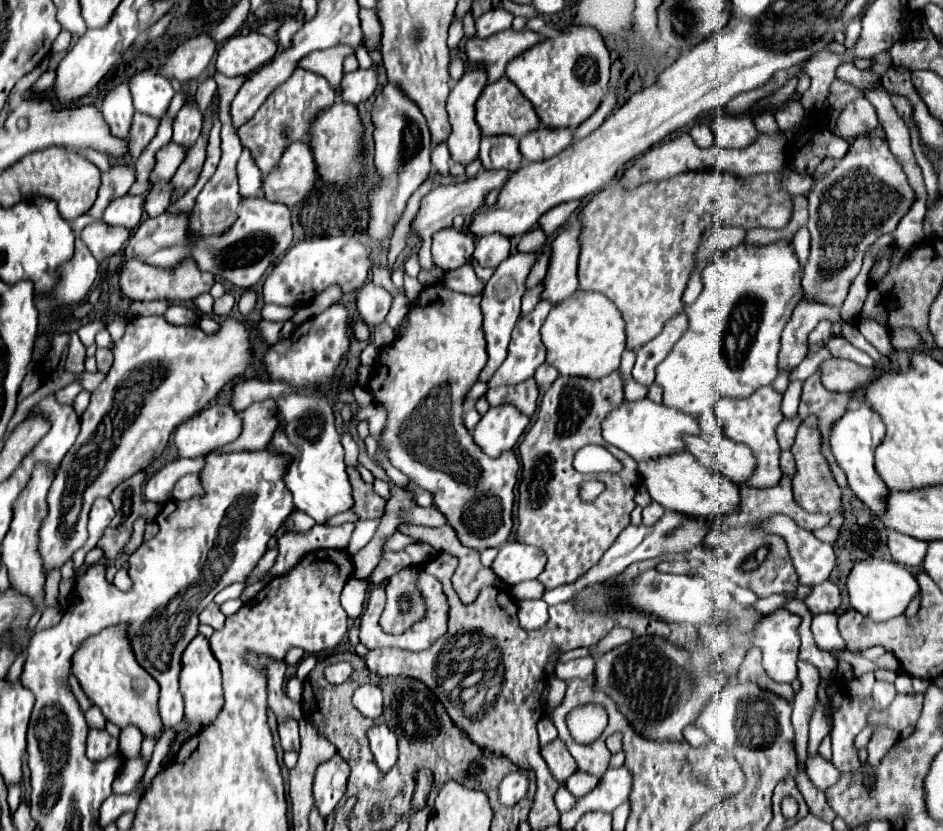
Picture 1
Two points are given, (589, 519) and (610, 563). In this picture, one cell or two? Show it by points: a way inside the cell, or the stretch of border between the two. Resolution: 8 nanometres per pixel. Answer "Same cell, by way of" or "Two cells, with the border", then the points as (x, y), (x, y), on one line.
Two cells, with the border (575, 581), (579, 576), (582, 576), (582, 573), (590, 570), (601, 560), (603, 554), (614, 544), (614, 541), (621, 535), (621, 532), (630, 525)

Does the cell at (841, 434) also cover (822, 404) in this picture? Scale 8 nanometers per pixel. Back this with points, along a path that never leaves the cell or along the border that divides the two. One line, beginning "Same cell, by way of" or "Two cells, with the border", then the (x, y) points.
Two cells, with the border (848, 410), (838, 422), (835, 422), (830, 433), (831, 452), (837, 459), (838, 465), (841, 465), (841, 468), (847, 475), (848, 487)

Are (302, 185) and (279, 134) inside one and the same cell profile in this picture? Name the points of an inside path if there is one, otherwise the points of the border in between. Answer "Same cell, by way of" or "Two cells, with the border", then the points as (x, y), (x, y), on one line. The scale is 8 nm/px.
Two cells, with the border (264, 177), (268, 176), (277, 167), (277, 164), (280, 163), (280, 159), (284, 156), (285, 150), (291, 144), (310, 143)

